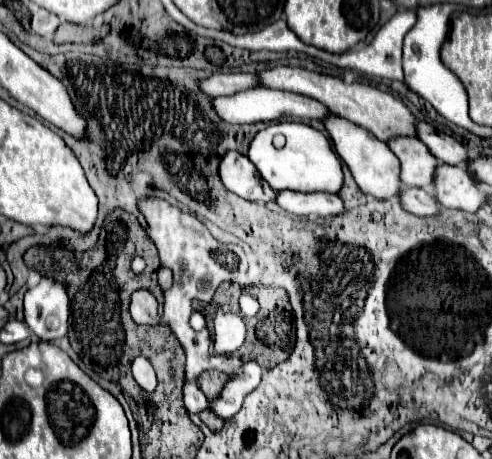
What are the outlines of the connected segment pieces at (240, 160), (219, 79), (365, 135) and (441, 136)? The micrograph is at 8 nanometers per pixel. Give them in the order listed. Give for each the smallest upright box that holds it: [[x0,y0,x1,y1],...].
[[218,151,276,201],[198,73,256,97],[322,113,400,201],[414,121,468,165]]

